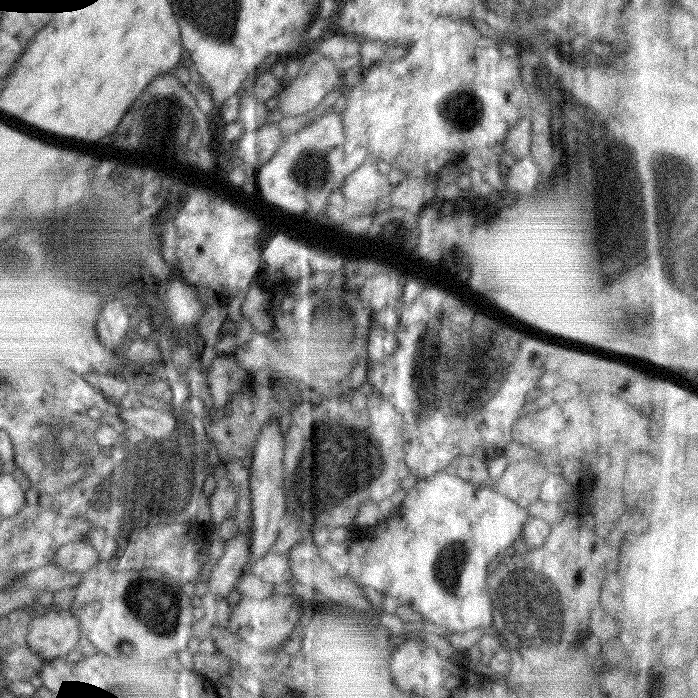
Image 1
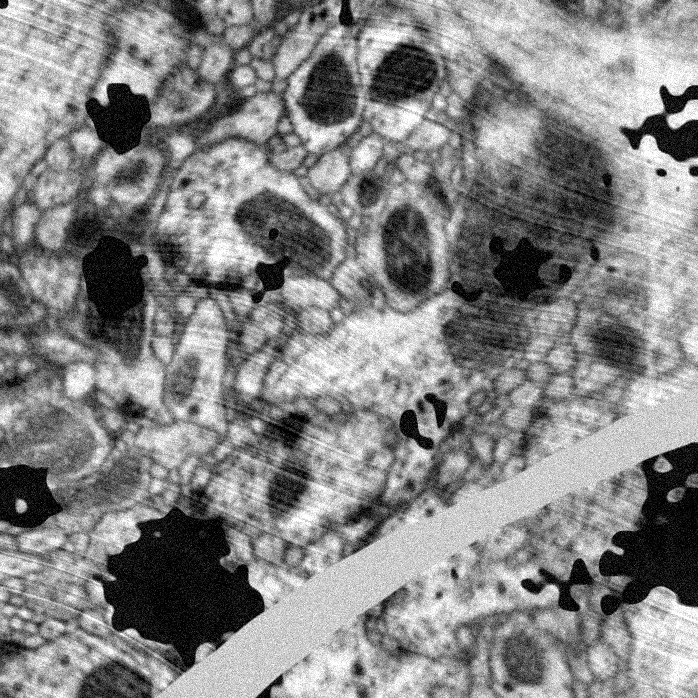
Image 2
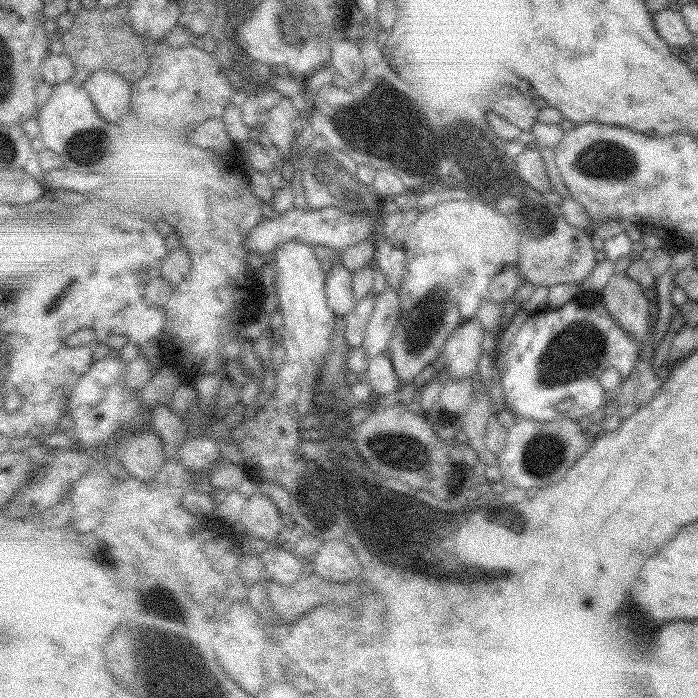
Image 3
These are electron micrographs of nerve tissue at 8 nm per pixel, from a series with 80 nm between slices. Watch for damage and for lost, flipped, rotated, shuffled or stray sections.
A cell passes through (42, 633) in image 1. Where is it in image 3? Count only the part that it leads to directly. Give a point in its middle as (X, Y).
(109, 94)

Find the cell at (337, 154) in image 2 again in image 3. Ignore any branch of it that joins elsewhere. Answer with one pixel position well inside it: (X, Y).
(463, 348)

